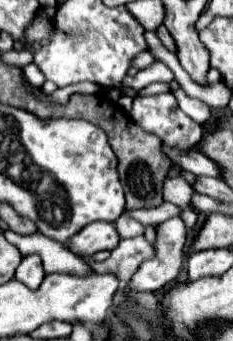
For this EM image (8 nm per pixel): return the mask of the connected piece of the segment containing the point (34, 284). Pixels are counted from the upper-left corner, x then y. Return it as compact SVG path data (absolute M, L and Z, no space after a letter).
M30 254L30 256L24 256L22 258L22 262L20 262L20 266L16 268L16 280L20 280L22 284L26 284L28 288L38 288L40 284L42 284L42 280L44 280L44 268L42 268L42 260L40 260L40 256L36 256L36 254Z

